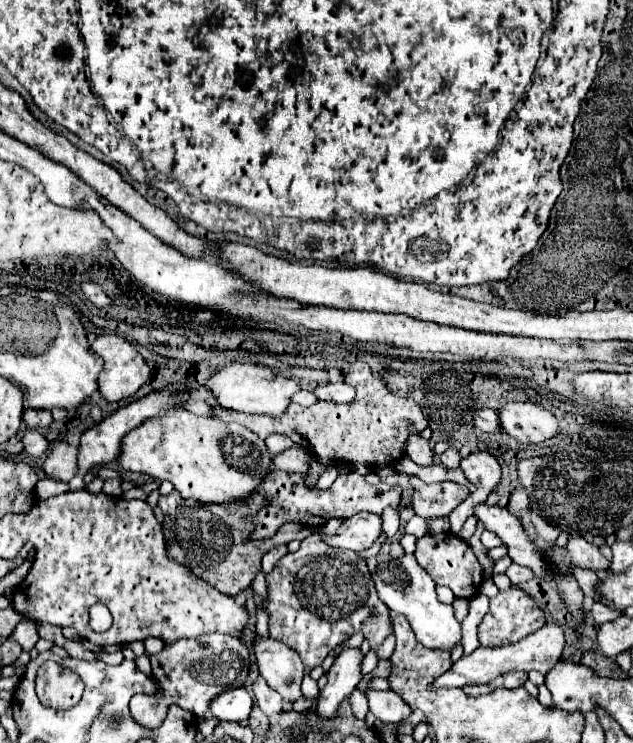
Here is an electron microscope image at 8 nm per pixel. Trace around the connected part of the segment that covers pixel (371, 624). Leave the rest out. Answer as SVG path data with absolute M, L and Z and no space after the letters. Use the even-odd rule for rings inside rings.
M312 534L308 536L298 552L286 554L274 570L266 576L266 590L268 598L264 602L264 610L270 616L268 630L274 640L284 642L292 650L296 650L308 670L320 666L324 658L344 640L348 640L354 632L362 632L366 640L370 642L372 650L378 650L378 646L384 642L384 638L392 632L390 626L390 610L384 602L380 602L376 588L372 584L372 576L368 576L368 568L364 560L352 552L352 550L338 550L328 548L320 536Z

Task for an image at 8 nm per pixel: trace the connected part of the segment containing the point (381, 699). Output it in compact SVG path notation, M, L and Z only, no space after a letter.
M366 686L364 694L368 698L370 712L382 722L400 724L402 720L406 720L410 716L408 704L404 704L404 700L400 700L400 696L392 694L390 690L380 692L380 690L374 690L372 686Z

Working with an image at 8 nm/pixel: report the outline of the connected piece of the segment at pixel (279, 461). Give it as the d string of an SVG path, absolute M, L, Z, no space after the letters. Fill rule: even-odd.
M292 446L292 448L288 448L288 450L284 450L284 452L280 452L280 454L274 456L274 466L276 466L278 470L286 470L286 468L288 468L288 470L306 472L306 470L310 468L310 458L312 458L312 456L310 456L306 450ZM290 464L296 464L296 468L290 466Z

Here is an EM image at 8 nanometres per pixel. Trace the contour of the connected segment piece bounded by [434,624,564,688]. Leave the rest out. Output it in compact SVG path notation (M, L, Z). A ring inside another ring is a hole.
M546 624L544 628L532 632L530 636L526 636L524 640L520 640L520 642L516 642L512 646L502 646L502 648L484 648L484 646L478 646L472 654L466 654L458 662L454 662L452 668L434 682L434 686L436 688L438 686L444 688L444 686L488 684L498 674L504 674L504 672L510 672L510 670L522 670L522 672L538 670L538 672L546 674L560 660L562 650L564 650L564 632L562 632L562 628L558 624Z

